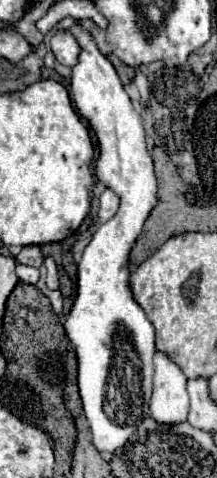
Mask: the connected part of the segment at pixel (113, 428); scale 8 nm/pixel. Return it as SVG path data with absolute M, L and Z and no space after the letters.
M80 21L70 27L70 33L80 43L80 57L76 67L72 67L71 97L78 113L96 131L100 145L96 177L120 197L120 209L94 233L84 249L78 263L76 299L64 329L69 343L76 349L78 388L94 445L104 459L112 459L114 451L124 447L134 435L138 423L150 415L152 359L156 353L154 327L132 299L128 287L128 255L156 205L156 177L152 157L146 149L142 117L134 111L114 65L98 51L92 33Z

